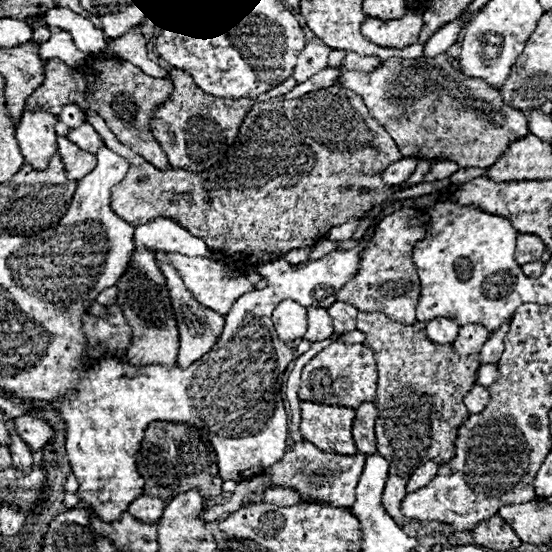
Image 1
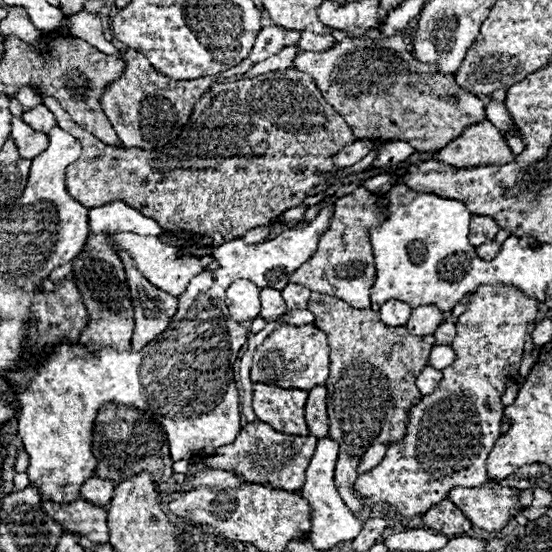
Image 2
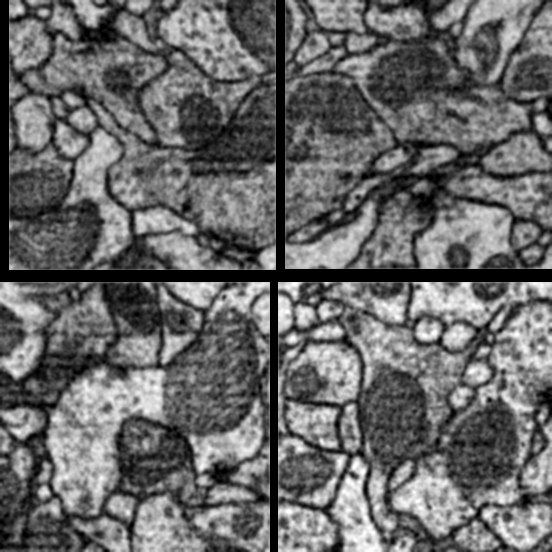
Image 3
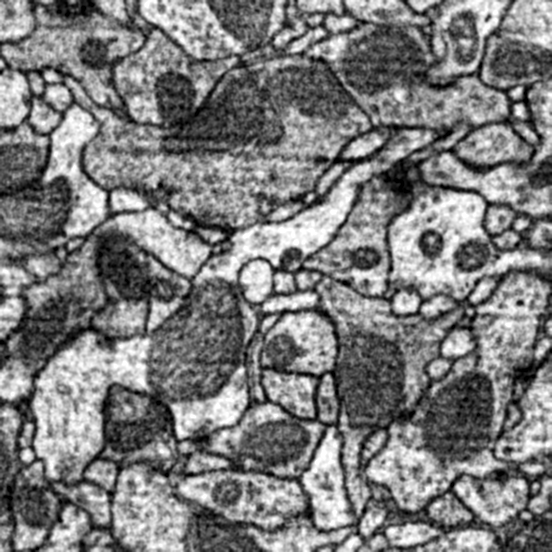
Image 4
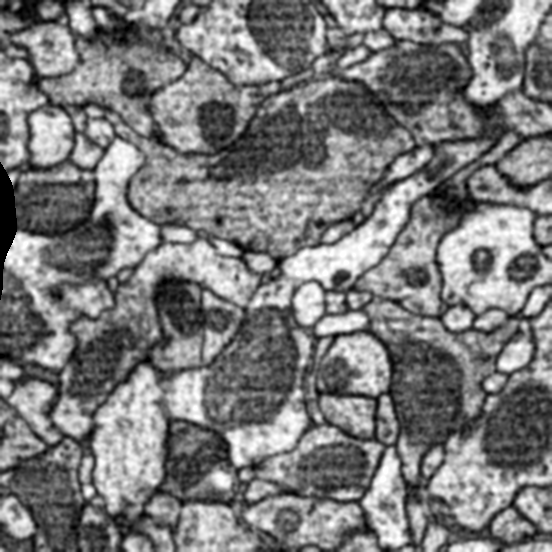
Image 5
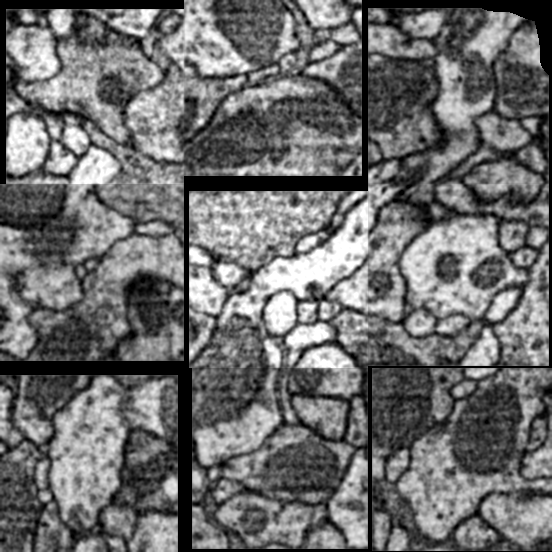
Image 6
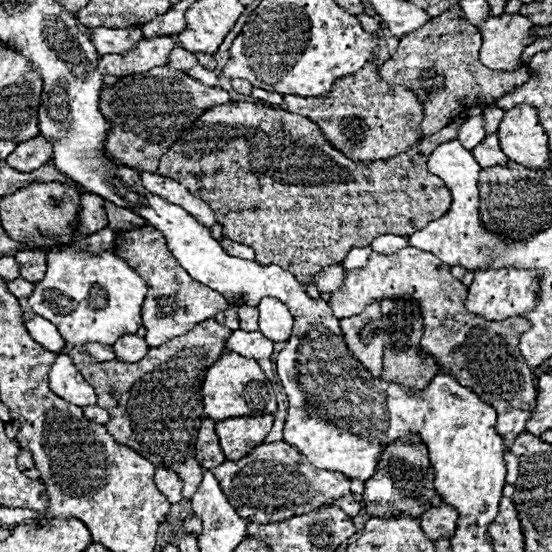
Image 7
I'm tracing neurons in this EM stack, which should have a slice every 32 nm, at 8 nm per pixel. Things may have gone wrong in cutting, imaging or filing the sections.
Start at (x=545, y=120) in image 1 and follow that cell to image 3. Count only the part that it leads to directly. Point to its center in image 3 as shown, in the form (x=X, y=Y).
(x=541, y=122)

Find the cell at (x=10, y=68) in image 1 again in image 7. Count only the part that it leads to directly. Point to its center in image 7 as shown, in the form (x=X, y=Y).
(x=503, y=36)

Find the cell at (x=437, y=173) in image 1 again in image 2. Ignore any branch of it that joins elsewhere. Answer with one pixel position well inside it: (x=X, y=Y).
(x=396, y=152)

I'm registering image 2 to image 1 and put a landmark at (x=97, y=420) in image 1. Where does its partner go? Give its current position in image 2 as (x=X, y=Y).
(x=50, y=399)

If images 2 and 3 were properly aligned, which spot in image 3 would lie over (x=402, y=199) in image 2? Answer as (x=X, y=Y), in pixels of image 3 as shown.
(x=444, y=203)

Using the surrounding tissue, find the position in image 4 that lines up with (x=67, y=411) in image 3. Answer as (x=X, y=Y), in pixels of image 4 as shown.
(x=51, y=374)

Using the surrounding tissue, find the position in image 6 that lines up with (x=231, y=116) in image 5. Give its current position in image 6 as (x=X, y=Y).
(x=196, y=108)

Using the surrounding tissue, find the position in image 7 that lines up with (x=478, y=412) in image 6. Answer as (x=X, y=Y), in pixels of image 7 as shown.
(x=84, y=438)

